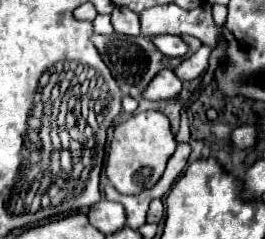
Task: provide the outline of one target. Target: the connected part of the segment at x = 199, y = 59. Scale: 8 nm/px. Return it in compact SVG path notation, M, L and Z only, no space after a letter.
M201 45L191 57L183 59L183 63L181 63L179 67L175 67L175 73L179 75L179 79L183 79L183 81L191 81L191 79L199 77L203 71L207 71L211 51L213 51L211 47Z

